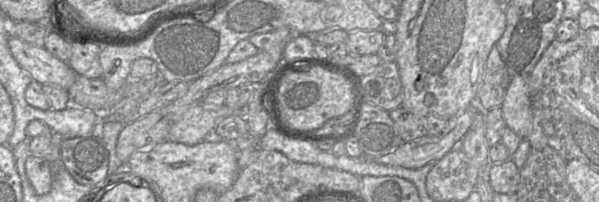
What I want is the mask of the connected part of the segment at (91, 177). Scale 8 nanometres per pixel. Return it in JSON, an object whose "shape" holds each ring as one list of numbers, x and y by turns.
{"shape":[[100,137,63,138,60,166,80,184,96,186,109,176,109,155]]}

